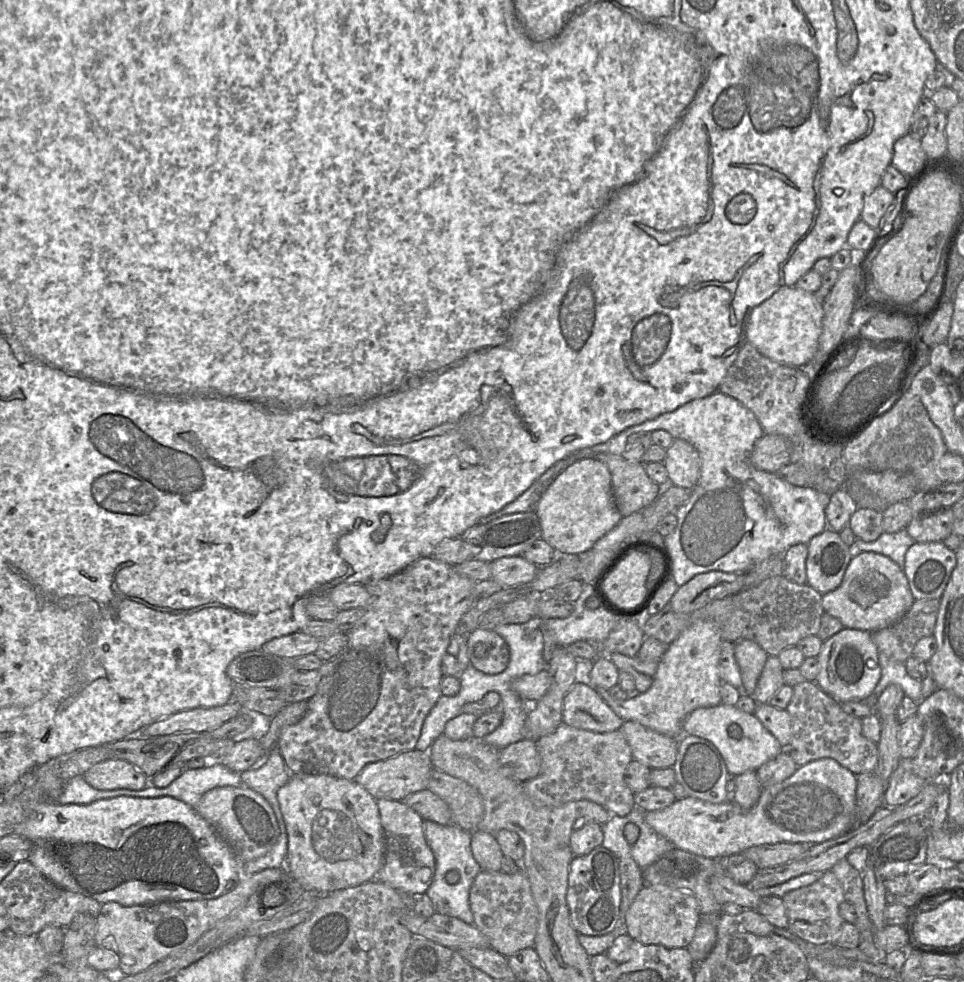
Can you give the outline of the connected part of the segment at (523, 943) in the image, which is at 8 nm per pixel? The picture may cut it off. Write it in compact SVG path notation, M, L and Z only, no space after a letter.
M522 870L514 874L480 871L470 888L469 905L473 925L488 938L490 947L498 953L510 957L519 950L533 947L538 927L538 910L529 880Z

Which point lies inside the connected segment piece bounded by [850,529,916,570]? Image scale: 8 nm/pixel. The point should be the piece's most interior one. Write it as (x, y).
(895, 545)

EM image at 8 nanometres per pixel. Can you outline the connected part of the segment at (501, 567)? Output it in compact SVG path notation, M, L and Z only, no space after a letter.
M522 556L503 557L490 564L492 570L490 579L504 588L531 582L540 569Z

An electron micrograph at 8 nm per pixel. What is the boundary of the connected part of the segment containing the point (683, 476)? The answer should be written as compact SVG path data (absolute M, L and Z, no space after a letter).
M674 439L666 449L663 463L667 470L668 485L694 488L700 475L701 458L691 443Z

